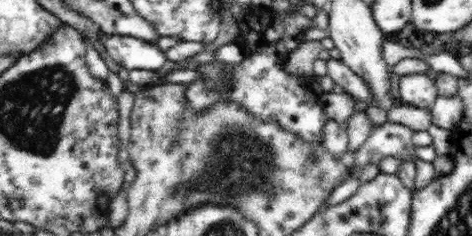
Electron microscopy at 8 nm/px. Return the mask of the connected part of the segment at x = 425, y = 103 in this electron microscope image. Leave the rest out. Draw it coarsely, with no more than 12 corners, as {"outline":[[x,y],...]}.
{"outline":[[425,73],[399,79],[399,103],[429,110],[436,83]]}

